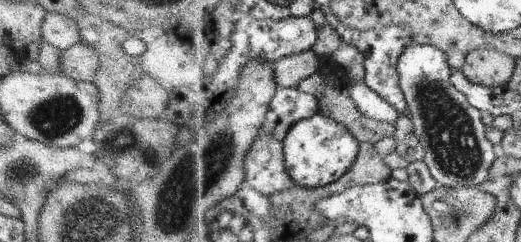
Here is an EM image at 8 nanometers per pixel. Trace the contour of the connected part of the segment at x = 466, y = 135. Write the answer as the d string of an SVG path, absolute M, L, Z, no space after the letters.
M414 41L400 54L397 68L400 87L411 108L413 127L427 151L425 160L440 187L480 186L497 158L494 145L484 135L481 111L470 105L466 95L450 83L452 69L446 54L439 47Z

